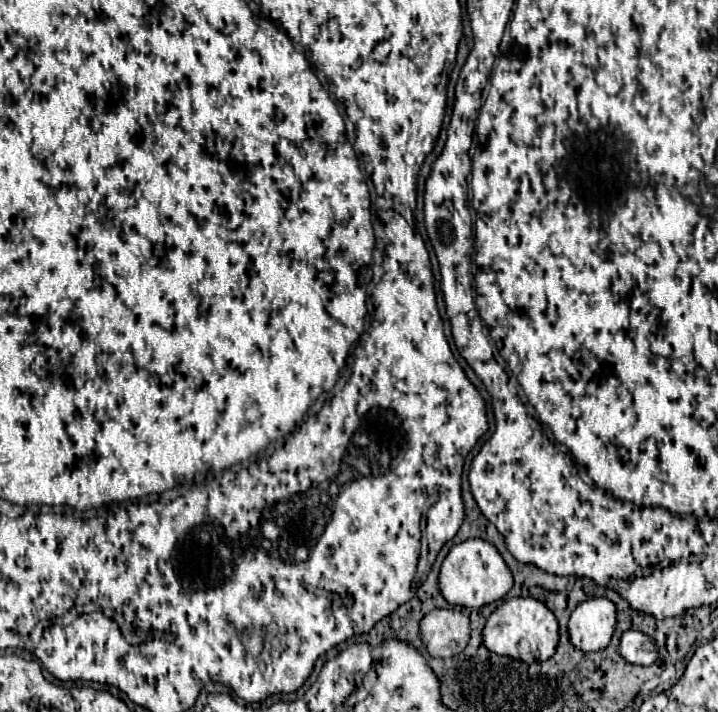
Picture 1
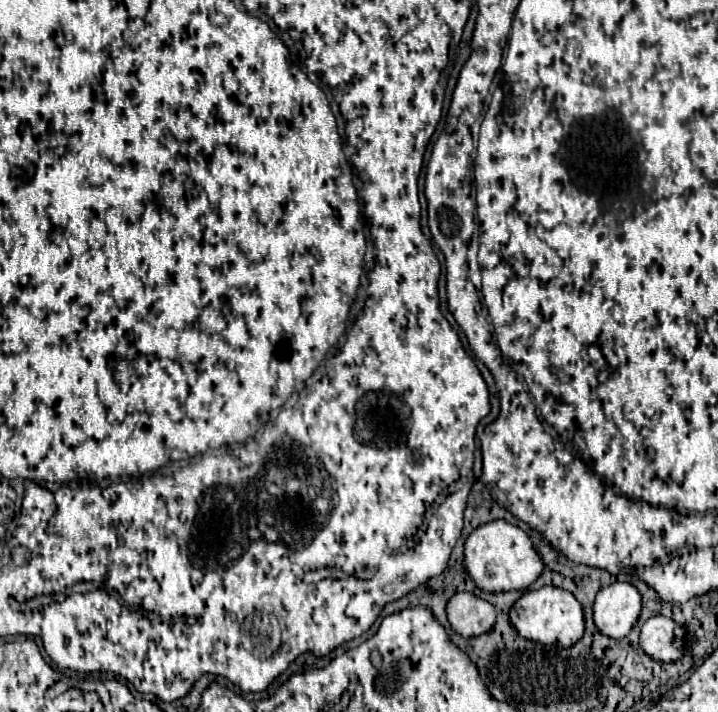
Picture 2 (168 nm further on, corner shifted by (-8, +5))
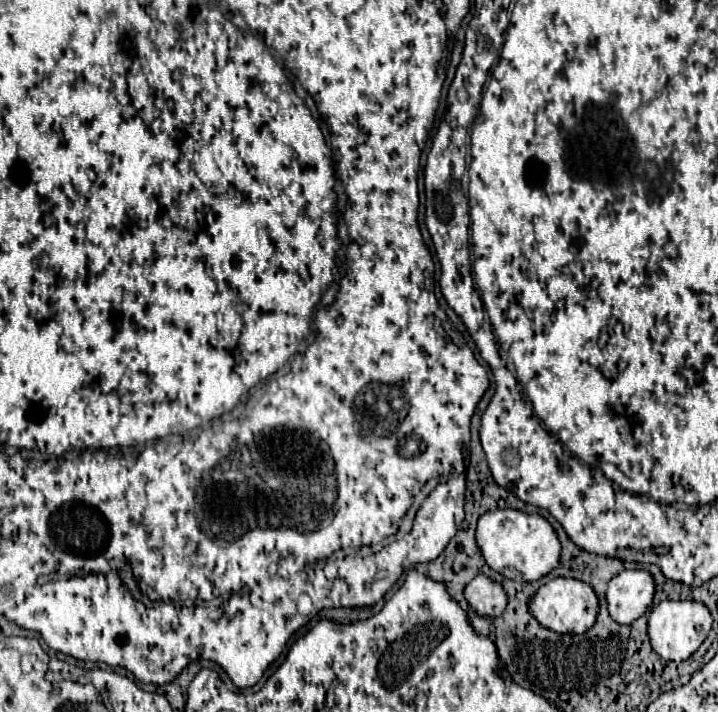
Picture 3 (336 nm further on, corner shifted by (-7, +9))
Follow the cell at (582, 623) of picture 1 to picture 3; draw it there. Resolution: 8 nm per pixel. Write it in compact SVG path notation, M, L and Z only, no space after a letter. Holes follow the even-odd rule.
M623 570L607 588L607 608L619 624L631 624L643 616L655 594L655 580L647 570Z

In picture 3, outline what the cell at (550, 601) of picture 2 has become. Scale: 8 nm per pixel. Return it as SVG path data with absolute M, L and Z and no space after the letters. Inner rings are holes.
M553 578L551 582L543 584L539 592L533 596L529 610L549 630L555 630L559 634L583 634L597 620L599 598L587 582L575 578Z

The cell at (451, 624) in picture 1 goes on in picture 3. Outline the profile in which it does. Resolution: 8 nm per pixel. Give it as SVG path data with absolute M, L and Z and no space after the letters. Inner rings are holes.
M485 574L473 578L465 588L465 598L479 616L499 616L507 606L505 588Z

